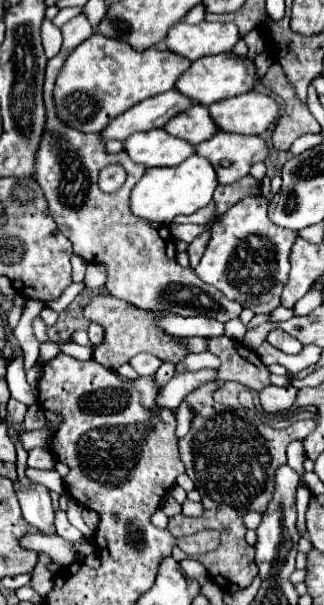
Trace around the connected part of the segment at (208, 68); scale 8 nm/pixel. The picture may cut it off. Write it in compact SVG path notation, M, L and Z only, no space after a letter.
M217 53L217 55L201 57L201 61L193 61L191 67L177 79L175 89L191 99L197 99L201 105L211 105L221 99L251 91L255 87L255 75L257 75L257 67L253 59L239 57L235 53Z

